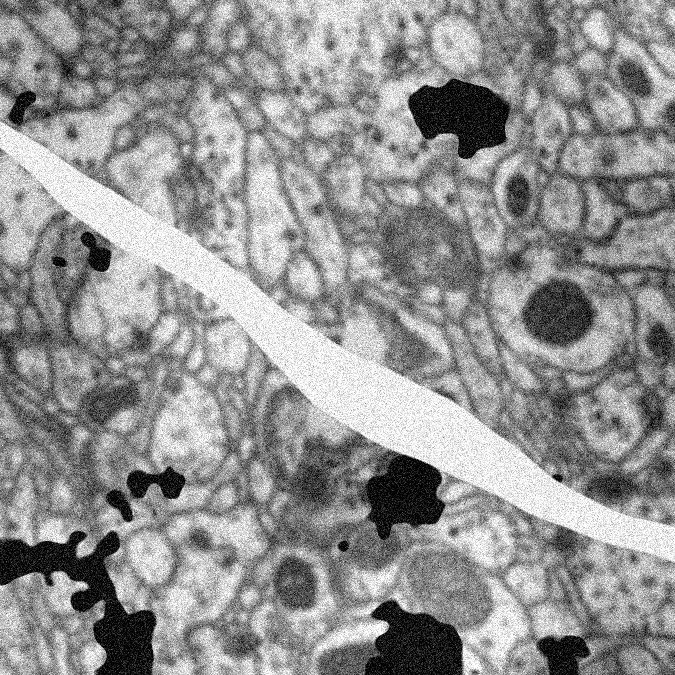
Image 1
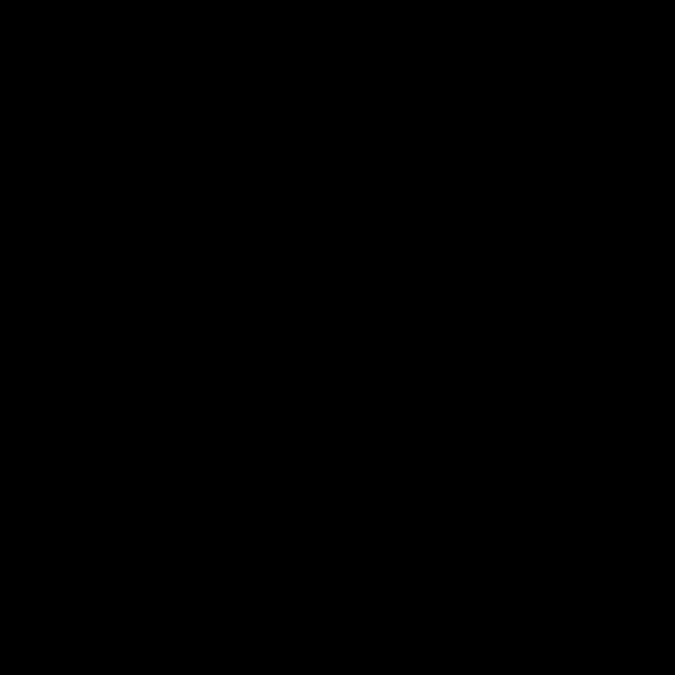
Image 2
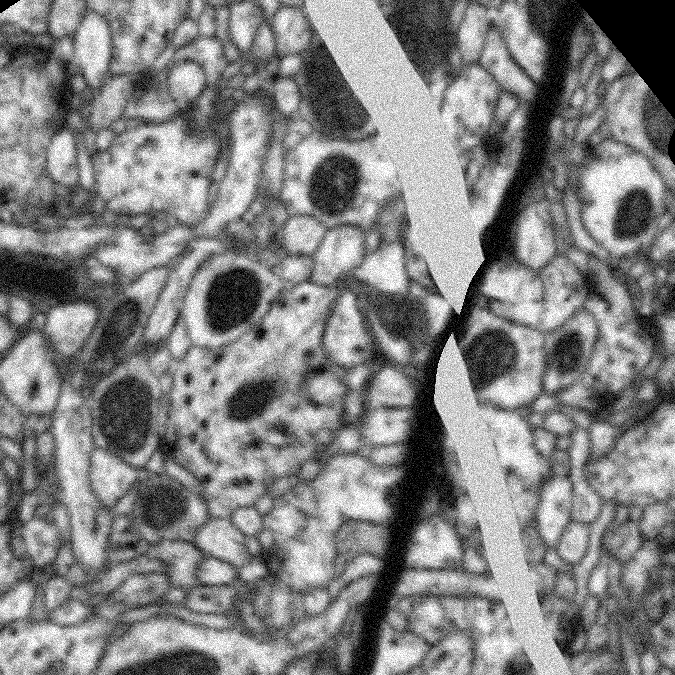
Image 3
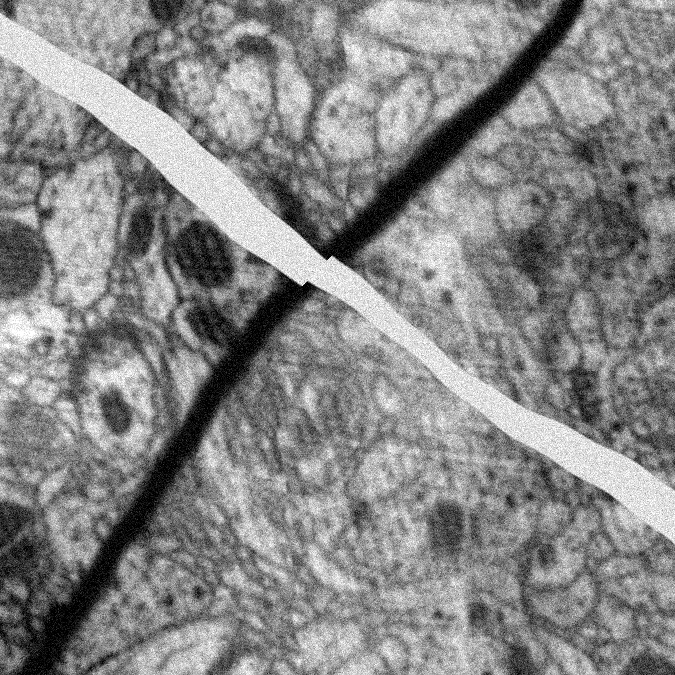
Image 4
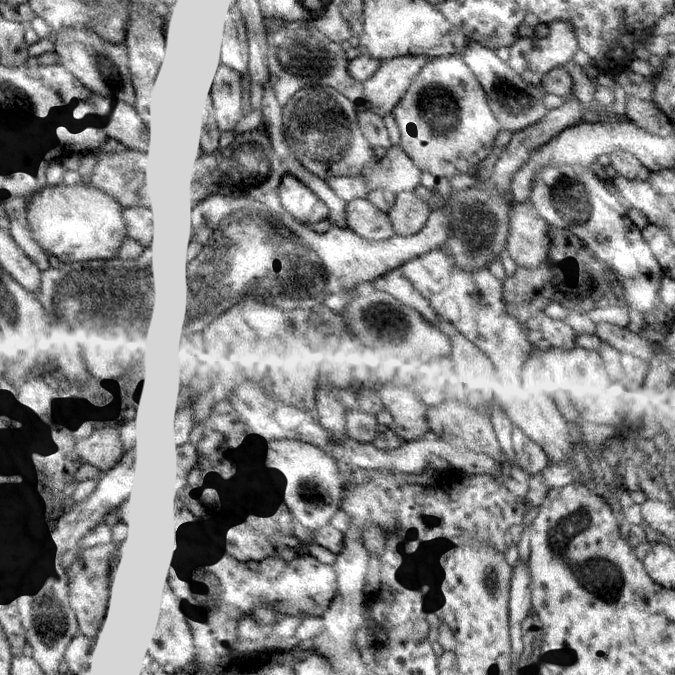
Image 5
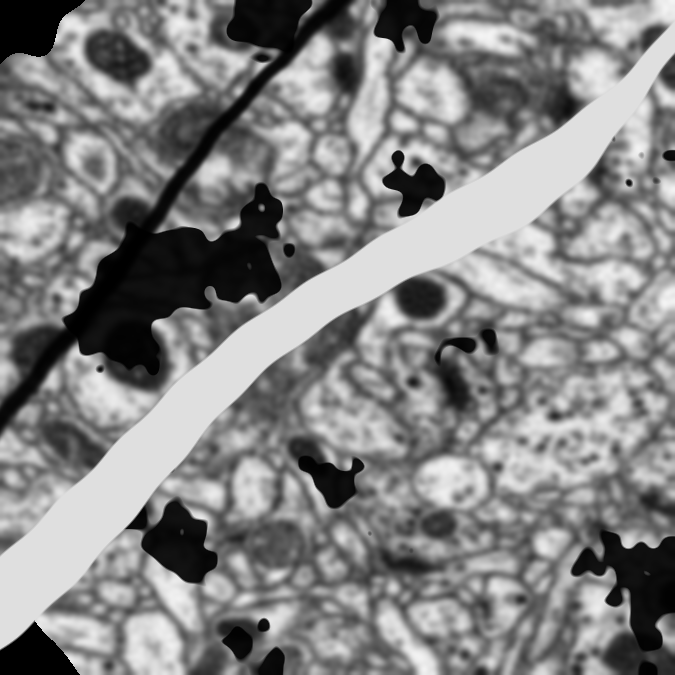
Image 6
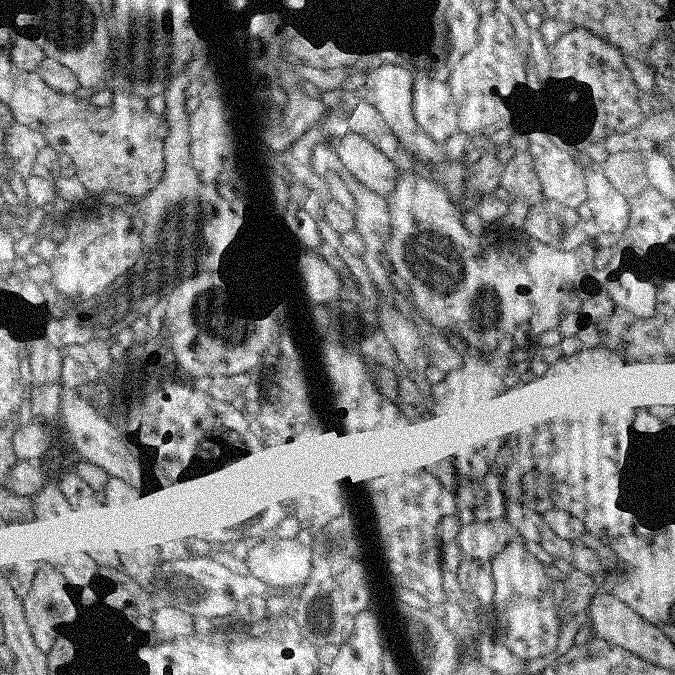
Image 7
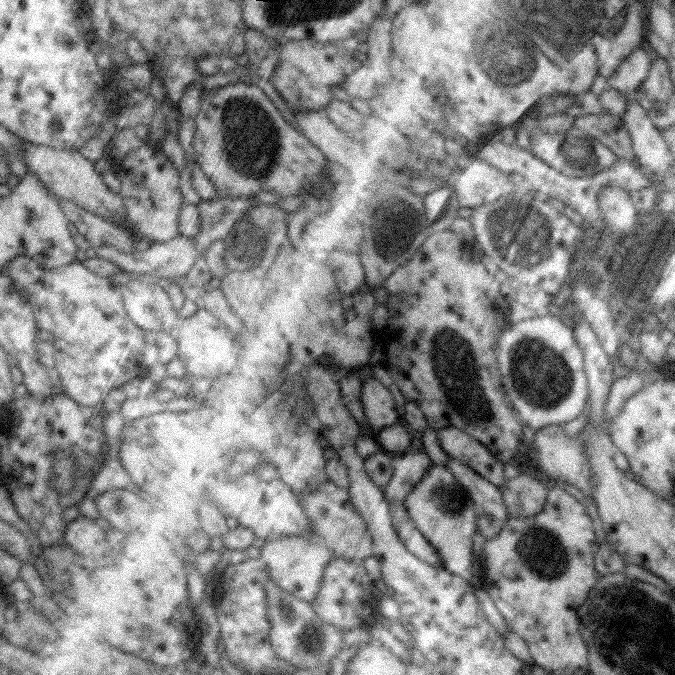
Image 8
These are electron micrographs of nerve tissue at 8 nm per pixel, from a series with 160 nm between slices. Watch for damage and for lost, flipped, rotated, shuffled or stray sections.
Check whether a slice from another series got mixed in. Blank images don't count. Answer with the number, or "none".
4

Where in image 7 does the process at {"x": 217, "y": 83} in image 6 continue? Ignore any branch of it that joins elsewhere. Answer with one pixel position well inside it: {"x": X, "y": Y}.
{"x": 492, "y": 293}

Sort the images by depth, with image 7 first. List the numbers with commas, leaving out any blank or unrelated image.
7, 8, 3, 5, 6, 1

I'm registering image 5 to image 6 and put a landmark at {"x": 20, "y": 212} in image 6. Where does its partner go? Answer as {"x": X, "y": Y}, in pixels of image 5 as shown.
{"x": 87, "y": 0}

